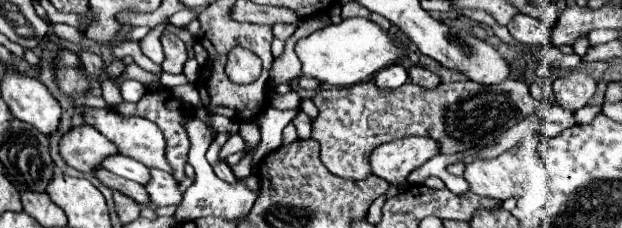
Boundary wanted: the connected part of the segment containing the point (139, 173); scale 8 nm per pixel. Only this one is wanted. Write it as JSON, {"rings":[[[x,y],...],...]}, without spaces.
{"rings":[[[122,154],[106,156],[102,160],[102,166],[106,170],[110,170],[112,174],[128,178],[128,180],[134,180],[138,184],[144,184],[144,180],[148,180],[148,168],[144,164],[140,164],[138,160],[132,160],[132,158],[122,156]]]}

